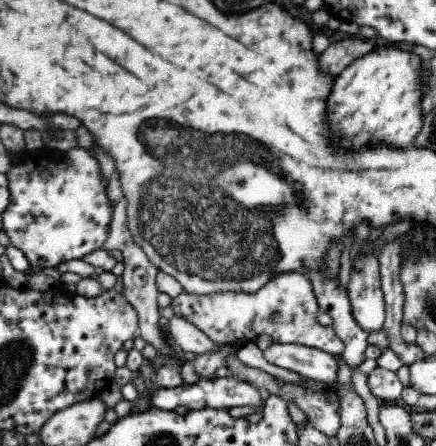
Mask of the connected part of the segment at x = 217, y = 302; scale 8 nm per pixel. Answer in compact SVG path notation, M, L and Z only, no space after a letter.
M301 272L276 274L260 290L252 293L244 291L216 291L210 294L192 294L182 291L172 299L174 314L192 321L216 344L234 343L241 346L254 342L261 334L268 334L273 342L294 343L324 350L331 355L340 355L344 342L336 334L332 325L320 325L316 321L320 310L309 278Z

